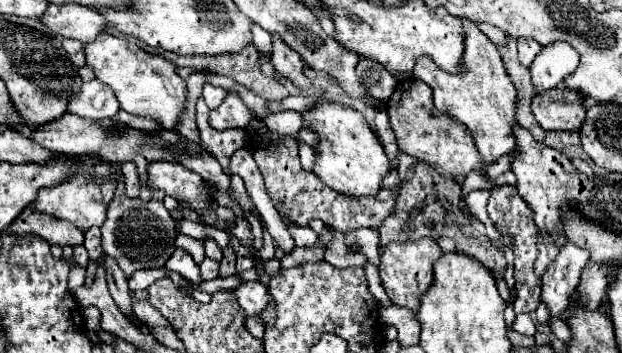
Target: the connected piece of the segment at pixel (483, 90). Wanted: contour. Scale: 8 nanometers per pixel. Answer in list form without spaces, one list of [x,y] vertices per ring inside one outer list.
[[[462,18],[464,28],[464,54],[462,54],[462,72],[442,72],[430,56],[420,56],[414,66],[414,78],[426,82],[434,90],[434,104],[440,112],[446,112],[460,120],[464,126],[470,128],[476,148],[484,160],[484,164],[496,162],[502,154],[514,148],[512,126],[516,122],[514,108],[516,108],[516,88],[502,66],[502,58],[496,46],[488,40],[486,34],[478,30],[472,20]]]

